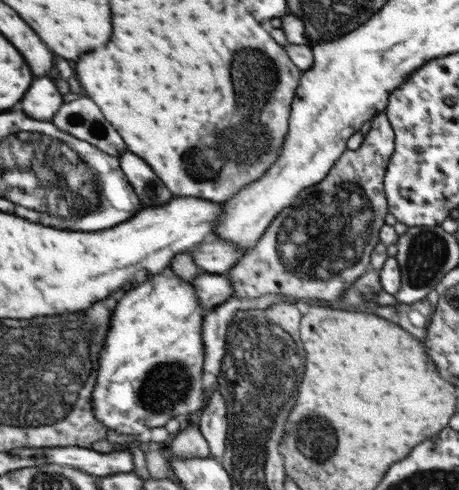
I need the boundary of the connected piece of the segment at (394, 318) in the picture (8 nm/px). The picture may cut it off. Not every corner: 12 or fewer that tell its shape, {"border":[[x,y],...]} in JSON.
{"border":[[433,289],[408,306],[370,304],[370,314],[386,318],[414,338],[424,338],[437,306]]}

